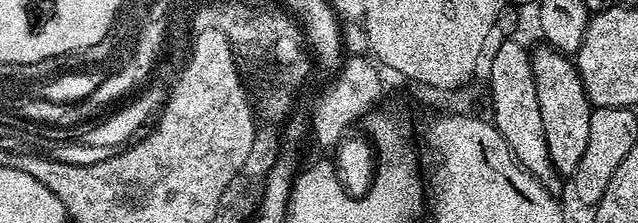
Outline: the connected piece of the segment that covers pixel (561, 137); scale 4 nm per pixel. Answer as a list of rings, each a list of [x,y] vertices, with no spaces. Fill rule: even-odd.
[[[548,45],[533,47],[533,76],[535,97],[539,97],[539,113],[543,116],[543,134],[547,136],[547,153],[558,175],[571,177],[579,169],[579,160],[587,150],[587,137],[591,130],[594,108],[583,89],[577,64],[568,54]]]

